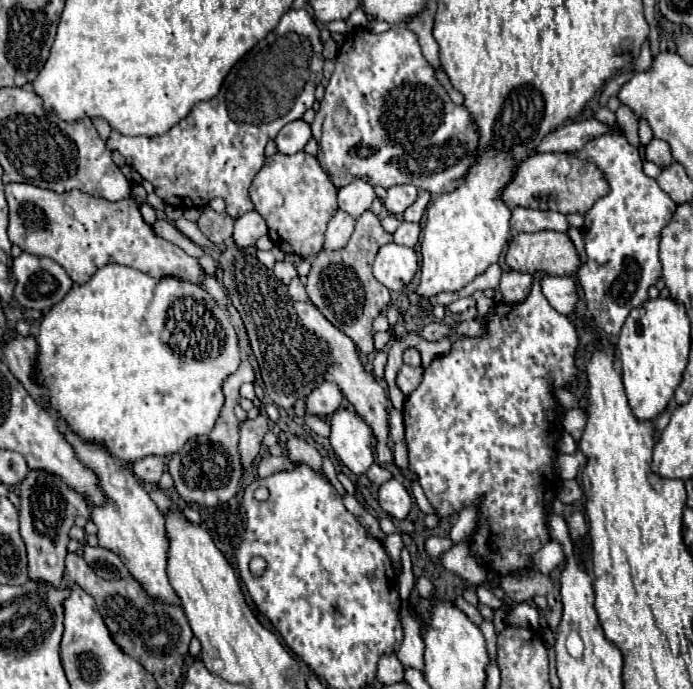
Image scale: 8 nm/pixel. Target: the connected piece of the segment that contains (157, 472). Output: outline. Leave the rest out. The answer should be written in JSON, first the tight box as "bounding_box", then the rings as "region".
{"bounding_box":[132,455,164,485],"region":[[[150,455],[150,457],[144,457],[140,461],[136,461],[132,465],[132,471],[136,475],[136,479],[140,479],[142,483],[148,483],[148,485],[156,485],[164,473],[164,457],[156,457],[156,455]]]}

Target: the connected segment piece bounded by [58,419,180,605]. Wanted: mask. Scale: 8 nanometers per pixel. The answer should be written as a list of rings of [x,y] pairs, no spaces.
[[[58,419],[60,431],[66,435],[66,439],[74,445],[80,461],[88,465],[100,479],[100,487],[108,495],[108,501],[102,507],[94,507],[88,503],[92,511],[92,519],[98,525],[98,543],[100,547],[120,555],[122,563],[128,567],[130,575],[152,595],[152,599],[160,599],[160,603],[176,603],[180,605],[178,595],[174,593],[172,585],[168,583],[166,575],[166,563],[168,563],[168,535],[164,527],[164,515],[156,507],[156,503],[150,499],[150,495],[144,491],[142,483],[134,479],[134,475],[126,469],[126,465],[118,463],[104,447],[96,443],[86,443],[78,435],[74,435],[66,421]]]

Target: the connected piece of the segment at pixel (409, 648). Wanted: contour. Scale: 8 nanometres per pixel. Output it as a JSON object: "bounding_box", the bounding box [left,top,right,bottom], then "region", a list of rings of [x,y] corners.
{"bounding_box":[396,609,424,669],"region":[[[402,609],[402,627],[404,627],[404,641],[396,655],[404,667],[422,669],[424,641],[420,637],[420,623],[406,609]]]}

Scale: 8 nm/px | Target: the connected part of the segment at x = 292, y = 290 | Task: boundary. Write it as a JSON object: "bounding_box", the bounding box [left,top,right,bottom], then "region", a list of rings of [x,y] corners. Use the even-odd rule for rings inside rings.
{"bounding_box":[288,279,308,301],"region":[[[294,279],[294,281],[288,285],[288,293],[290,293],[292,299],[296,299],[296,301],[308,301],[308,293],[306,293],[304,285],[300,283],[300,279]]]}

